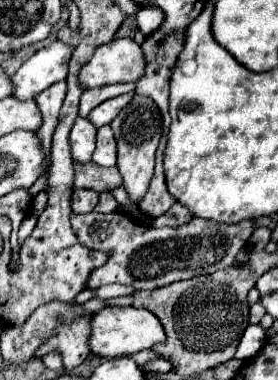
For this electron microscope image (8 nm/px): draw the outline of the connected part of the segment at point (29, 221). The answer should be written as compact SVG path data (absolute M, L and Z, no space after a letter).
M29 214L25 217L18 232L18 242L22 245L25 239L32 233L34 227L37 224L37 217L33 214Z

